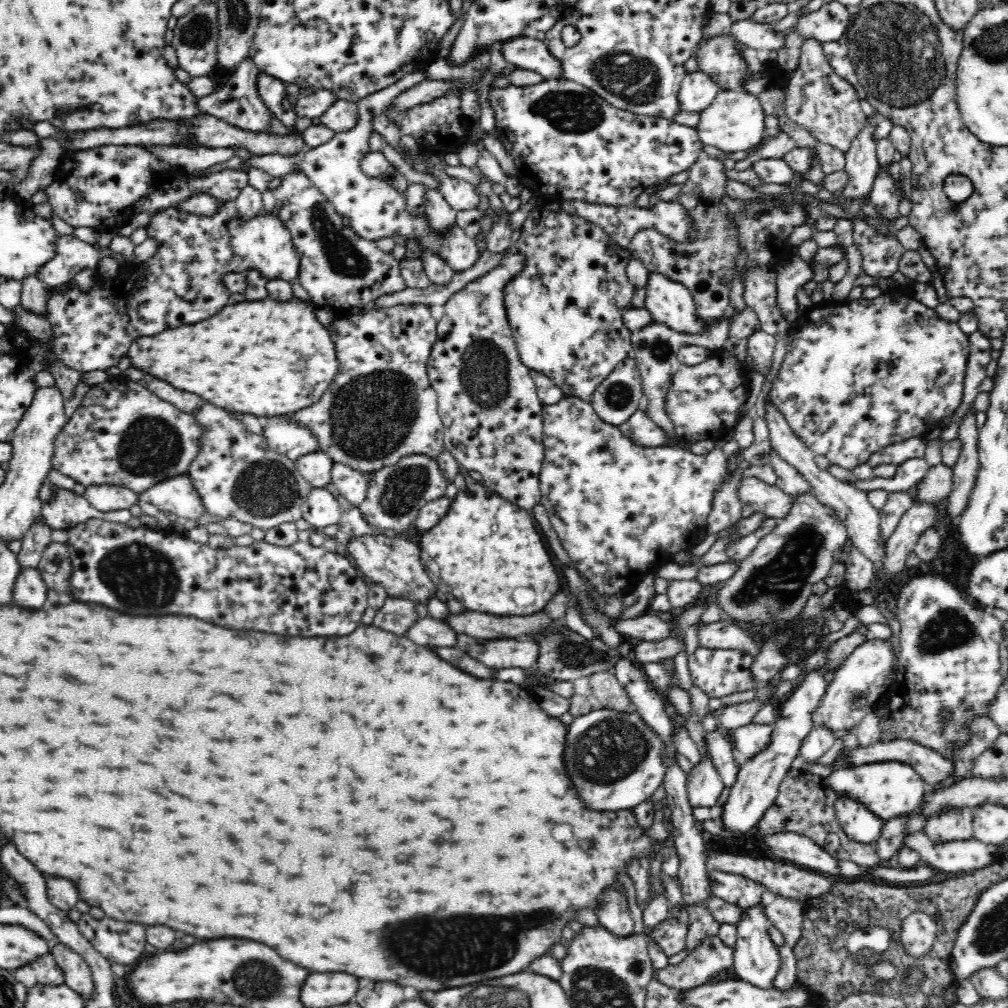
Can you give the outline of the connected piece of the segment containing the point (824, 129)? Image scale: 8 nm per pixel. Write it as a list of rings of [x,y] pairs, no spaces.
[[[804,40],[798,66],[789,78],[785,95],[785,115],[804,126],[816,140],[830,144],[843,153],[866,126],[868,118],[862,111],[861,99],[854,85],[834,71],[824,55],[823,44],[818,40]]]

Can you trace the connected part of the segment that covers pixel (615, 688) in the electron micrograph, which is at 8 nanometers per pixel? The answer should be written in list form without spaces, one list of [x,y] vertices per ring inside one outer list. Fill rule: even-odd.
[[[612,670],[600,671],[589,676],[591,690],[602,703],[603,708],[626,713],[629,710],[630,699],[620,681]]]

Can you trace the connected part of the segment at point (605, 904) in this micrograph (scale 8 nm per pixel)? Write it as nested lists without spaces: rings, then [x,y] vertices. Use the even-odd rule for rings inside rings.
[[[610,886],[600,896],[596,914],[602,927],[612,932],[616,937],[628,937],[634,934],[634,920],[622,886]]]

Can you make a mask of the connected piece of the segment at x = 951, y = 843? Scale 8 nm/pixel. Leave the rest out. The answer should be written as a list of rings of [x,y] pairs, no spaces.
[[[923,830],[906,834],[903,846],[918,852],[922,863],[933,870],[955,874],[984,868],[1002,856],[1001,847],[974,838],[932,841]]]

